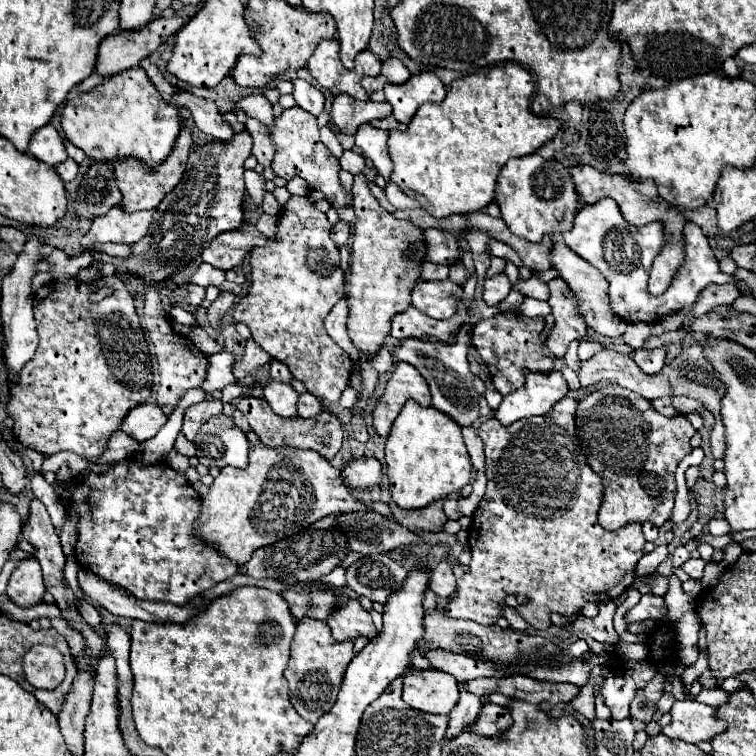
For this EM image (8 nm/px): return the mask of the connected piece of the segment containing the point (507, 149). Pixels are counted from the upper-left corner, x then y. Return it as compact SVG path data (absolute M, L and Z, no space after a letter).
M513 61L497 63L489 67L487 73L473 73L455 79L441 103L423 103L423 107L419 107L407 131L389 133L387 145L395 165L391 181L397 183L405 195L415 197L423 209L437 217L467 215L485 209L493 201L495 181L507 159L535 153L541 145L551 141L561 127L561 121L553 117L537 117L531 113L529 105L533 91L535 83L531 73Z

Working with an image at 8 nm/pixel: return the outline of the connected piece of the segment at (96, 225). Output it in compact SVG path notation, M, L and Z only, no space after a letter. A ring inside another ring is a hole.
M113 207L107 215L93 219L81 245L89 249L93 243L137 243L143 239L143 235L147 235L153 213L155 211L137 211L127 215L125 211Z

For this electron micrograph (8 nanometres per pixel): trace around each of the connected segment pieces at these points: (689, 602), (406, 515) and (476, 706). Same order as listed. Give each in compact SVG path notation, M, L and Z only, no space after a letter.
M670 575L669 589L664 596L670 621L677 622L681 617L690 610L694 609L693 599L689 597L682 589L681 581L674 575Z
M435 501L435 503L427 505L425 509L415 509L415 511L403 511L395 503L391 503L389 509L391 509L393 519L413 533L417 533L417 531L439 533L439 531L443 531L443 525L447 523L447 517L443 513L443 501Z
M461 685L461 699L457 703L457 707L449 713L449 727L445 733L445 739L455 739L457 735L469 731L469 727L477 721L477 715L481 711L481 703L479 703L479 695L473 695L469 691L463 689Z

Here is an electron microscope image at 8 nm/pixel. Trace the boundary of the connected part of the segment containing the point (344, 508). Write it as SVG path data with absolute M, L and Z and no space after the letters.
M259 443L249 449L247 469L221 469L219 477L211 483L209 493L201 497L199 519L195 521L193 535L241 567L251 559L253 551L291 537L325 515L367 509L369 507L343 483L339 469L319 453L295 451L289 447L279 447L279 451L275 451Z

